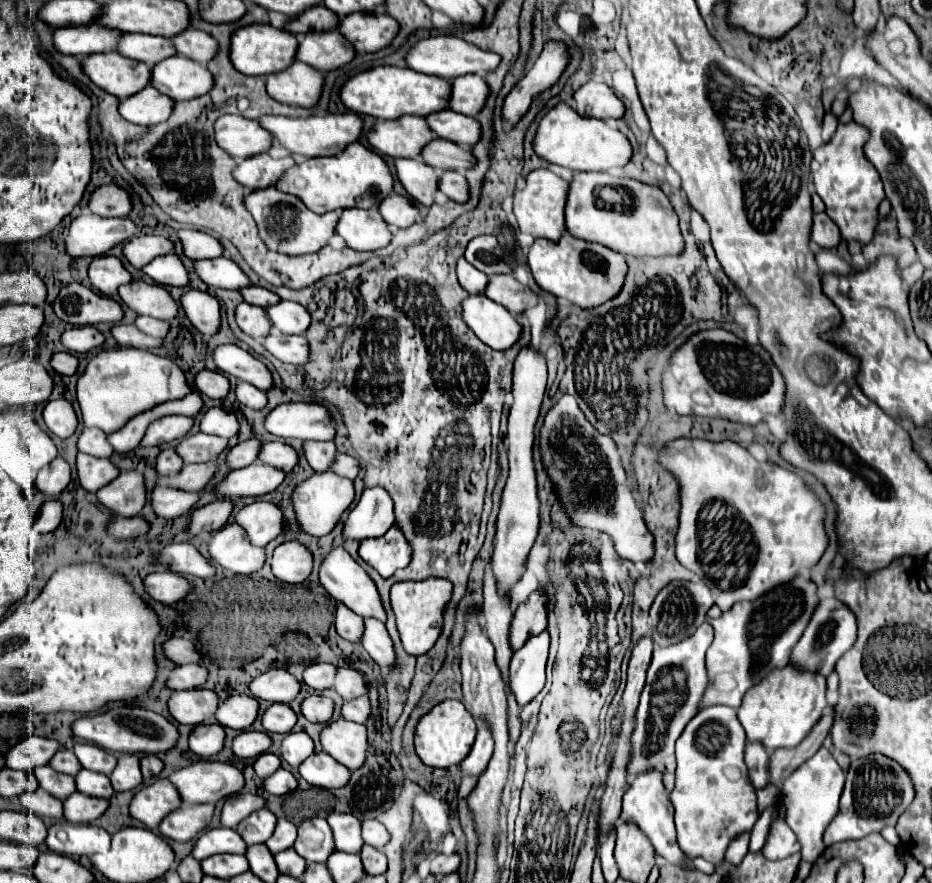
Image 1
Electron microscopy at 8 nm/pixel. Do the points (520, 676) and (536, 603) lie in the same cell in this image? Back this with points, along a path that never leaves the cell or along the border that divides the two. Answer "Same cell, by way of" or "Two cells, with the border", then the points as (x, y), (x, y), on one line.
Two cells, with the border (514, 651), (518, 650), (524, 644), (524, 641), (527, 641), (531, 636), (536, 636), (547, 629)

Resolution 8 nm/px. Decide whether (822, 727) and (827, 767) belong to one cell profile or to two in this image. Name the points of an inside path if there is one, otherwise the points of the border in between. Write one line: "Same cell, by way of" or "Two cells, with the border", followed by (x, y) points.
Two cells, with the border (781, 788), (787, 776), (796, 771), (803, 762), (810, 760), (819, 751), (819, 748), (823, 747)

